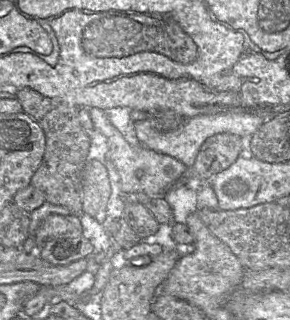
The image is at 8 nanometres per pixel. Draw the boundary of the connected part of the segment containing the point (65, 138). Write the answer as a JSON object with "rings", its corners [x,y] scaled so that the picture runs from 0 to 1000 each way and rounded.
{"rings":[[[103,275],[62,278],[55,284],[55,306],[72,322],[76,347],[93,353],[145,397],[159,438],[145,506],[114,544],[103,578],[152,600],[159,631],[221,644],[241,656],[245,669],[269,672],[276,681],[283,666],[283,541],[303,503],[314,453],[310,425],[283,397],[269,369],[269,338],[293,334],[266,334],[252,325],[179,309]]]}

